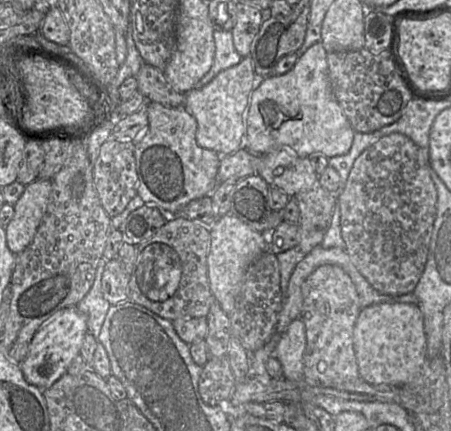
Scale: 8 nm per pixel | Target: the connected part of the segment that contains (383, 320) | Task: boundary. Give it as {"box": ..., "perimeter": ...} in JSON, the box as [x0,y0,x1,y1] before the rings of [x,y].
{"box":[353,302,427,386],"perimeter":[[[381,302],[367,306],[355,322],[353,344],[360,377],[372,385],[402,386],[419,373],[427,359],[423,313],[412,303]]]}

